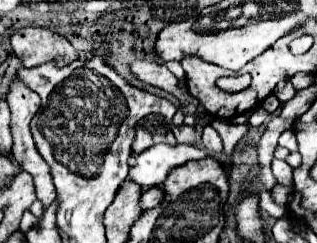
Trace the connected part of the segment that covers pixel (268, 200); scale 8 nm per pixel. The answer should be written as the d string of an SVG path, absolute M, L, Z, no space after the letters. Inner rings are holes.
M255 185L260 194L260 208L266 211L270 216L274 217L276 220L279 220L283 217L285 213L285 208L277 205L270 194L262 187Z

